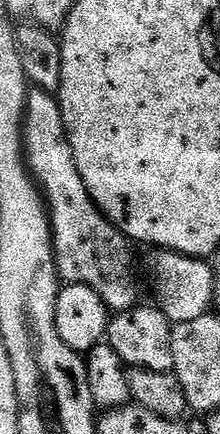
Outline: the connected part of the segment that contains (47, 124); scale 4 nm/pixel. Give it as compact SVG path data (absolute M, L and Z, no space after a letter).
M32 91L28 95L28 108L24 119L24 151L28 167L45 201L50 206L52 218L52 242L56 248L56 269L61 278L70 285L85 285L99 295L104 304L112 311L135 309L136 298L136 257L132 254L133 242L113 221L111 221L92 201L86 183L82 183L82 175L78 171L78 163L74 159L74 151L70 147L68 132L62 119L59 100L53 94L43 91Z

